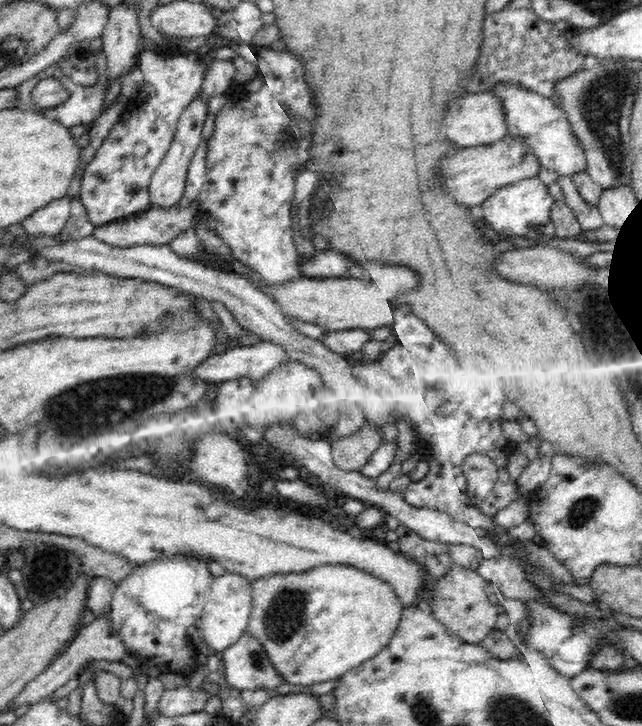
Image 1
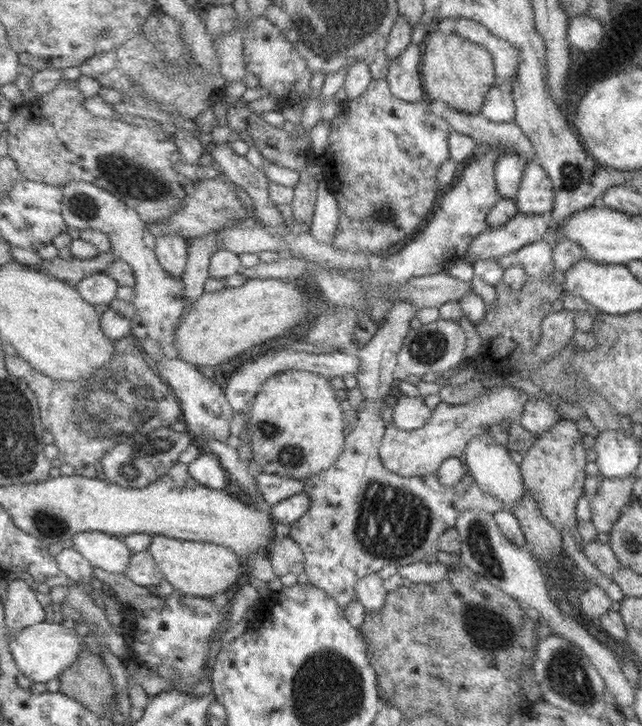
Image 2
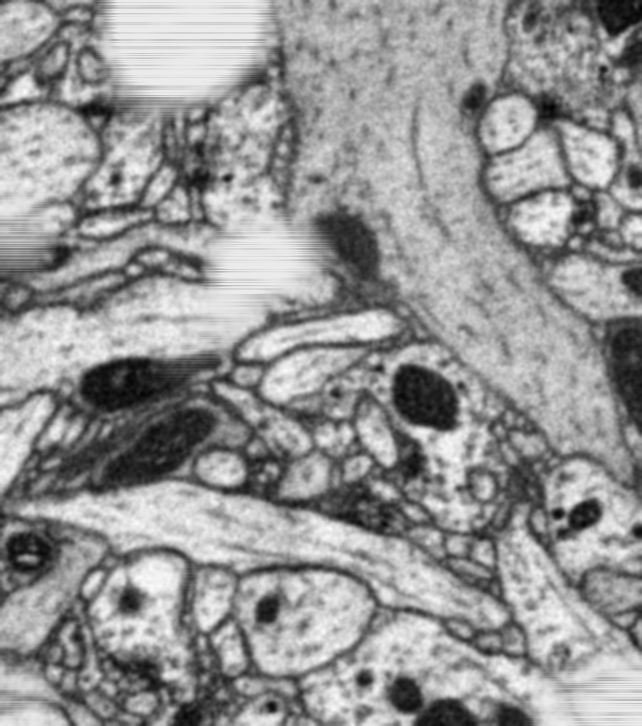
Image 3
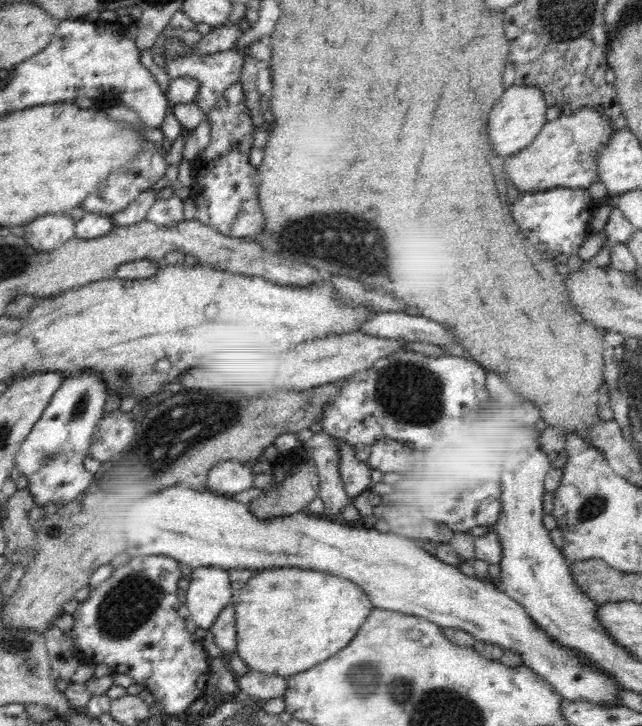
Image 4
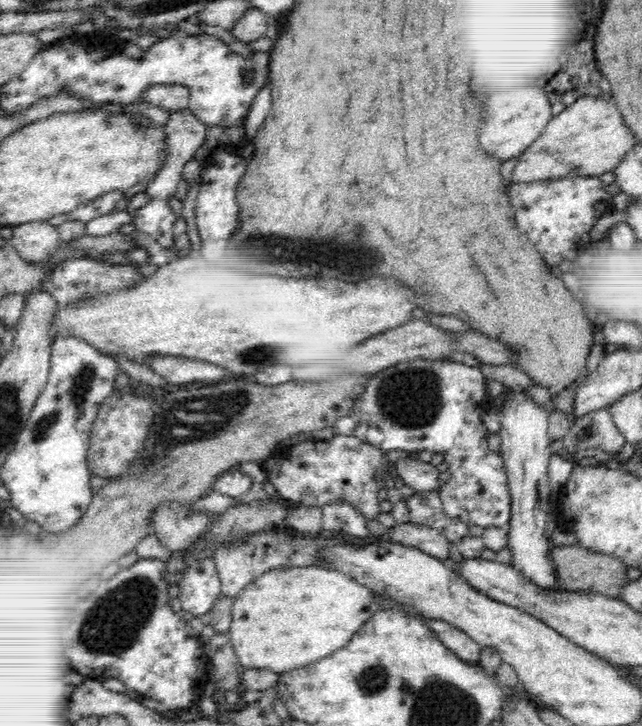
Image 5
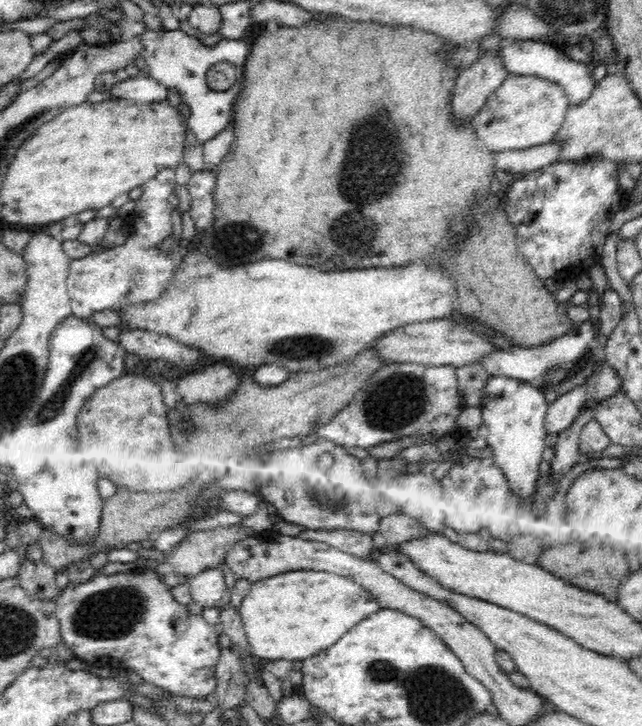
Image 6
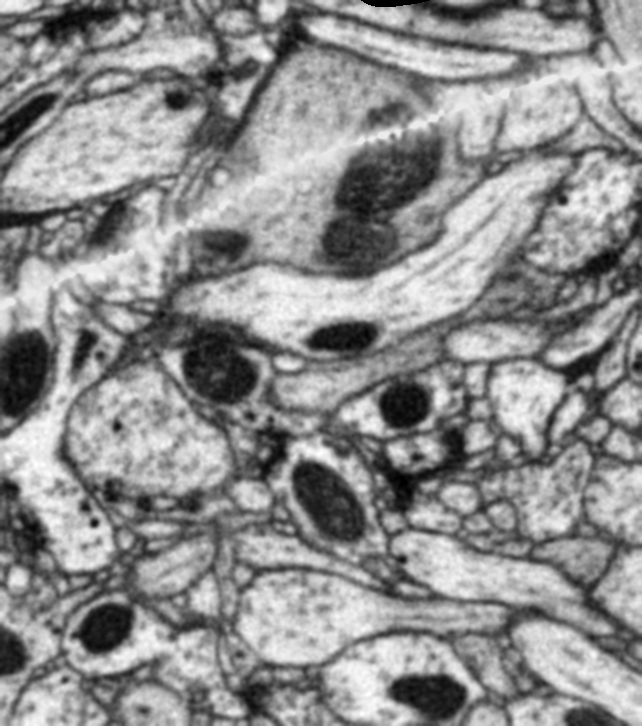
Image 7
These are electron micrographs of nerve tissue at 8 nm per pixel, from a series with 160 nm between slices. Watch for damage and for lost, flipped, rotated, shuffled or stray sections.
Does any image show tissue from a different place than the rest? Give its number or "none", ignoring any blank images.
2

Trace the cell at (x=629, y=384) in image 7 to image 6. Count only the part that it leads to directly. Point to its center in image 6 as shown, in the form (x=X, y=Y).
(x=619, y=418)

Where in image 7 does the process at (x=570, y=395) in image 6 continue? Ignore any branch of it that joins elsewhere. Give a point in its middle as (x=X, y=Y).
(x=570, y=413)

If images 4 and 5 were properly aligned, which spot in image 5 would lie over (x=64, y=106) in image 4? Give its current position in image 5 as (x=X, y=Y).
(x=50, y=118)

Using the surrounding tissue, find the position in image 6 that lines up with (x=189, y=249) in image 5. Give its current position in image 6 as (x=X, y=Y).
(x=190, y=238)

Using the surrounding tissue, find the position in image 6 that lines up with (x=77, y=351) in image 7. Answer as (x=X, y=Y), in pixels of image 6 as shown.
(x=74, y=356)

